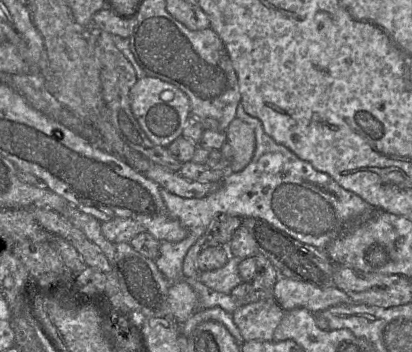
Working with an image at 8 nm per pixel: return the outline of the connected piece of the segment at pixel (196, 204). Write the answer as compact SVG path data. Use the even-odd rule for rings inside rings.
M241 103L237 106L236 117L253 128L256 139L253 158L242 171L233 173L228 168L228 174L221 181L219 189L203 198L182 198L166 189L161 188L160 190L169 216L177 220L187 230L187 236L179 242L160 242L159 255L154 262L170 282L185 278L182 272L184 257L191 246L200 237L207 234L212 221L219 215L260 218L302 243L318 249L325 249L328 244L345 231L367 220L369 213L373 210L381 210L375 209L355 193L342 188L327 173L316 170L309 162L299 159L289 149L276 143L265 133L260 120L248 115Z

